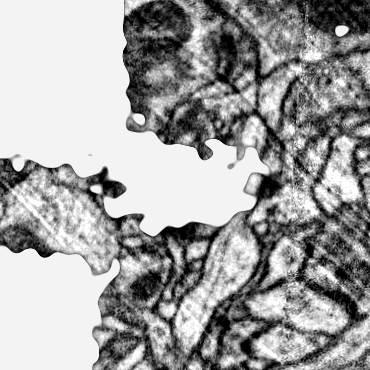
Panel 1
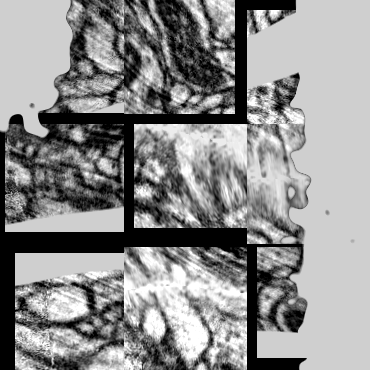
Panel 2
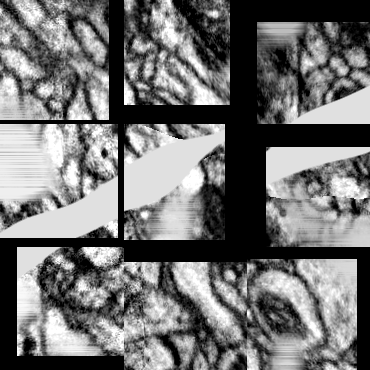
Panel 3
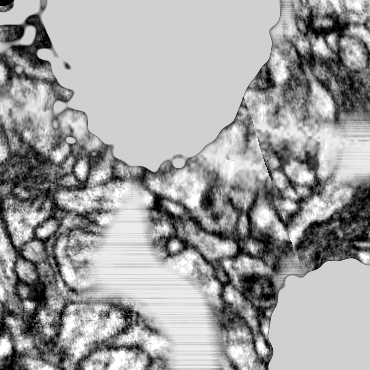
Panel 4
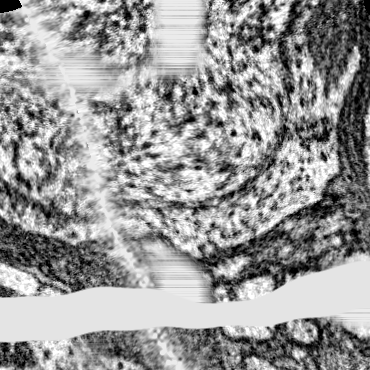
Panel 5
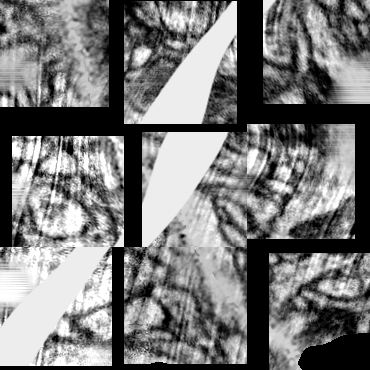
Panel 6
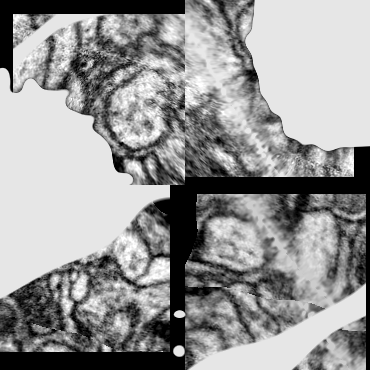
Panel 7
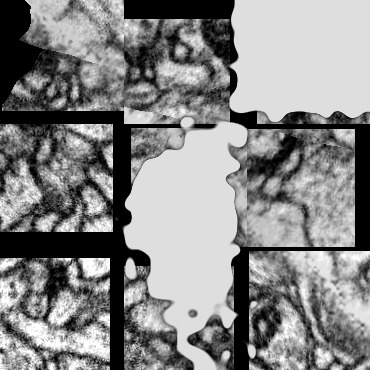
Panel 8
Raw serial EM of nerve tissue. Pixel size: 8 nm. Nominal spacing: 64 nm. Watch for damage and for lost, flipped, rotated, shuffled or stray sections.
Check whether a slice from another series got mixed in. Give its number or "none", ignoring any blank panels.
5

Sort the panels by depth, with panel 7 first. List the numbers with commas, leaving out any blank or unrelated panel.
7, 4, 6, 1, 3, 2, 8

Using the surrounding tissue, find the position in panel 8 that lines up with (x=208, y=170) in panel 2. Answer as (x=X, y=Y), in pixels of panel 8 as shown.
(x=109, y=88)

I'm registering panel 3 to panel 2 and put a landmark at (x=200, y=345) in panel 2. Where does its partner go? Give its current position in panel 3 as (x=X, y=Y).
(x=192, y=183)

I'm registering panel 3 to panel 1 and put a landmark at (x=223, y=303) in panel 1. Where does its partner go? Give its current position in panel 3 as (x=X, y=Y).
(x=192, y=312)

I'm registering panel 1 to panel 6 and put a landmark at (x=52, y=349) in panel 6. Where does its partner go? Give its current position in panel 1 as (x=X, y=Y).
(x=369, y=361)

